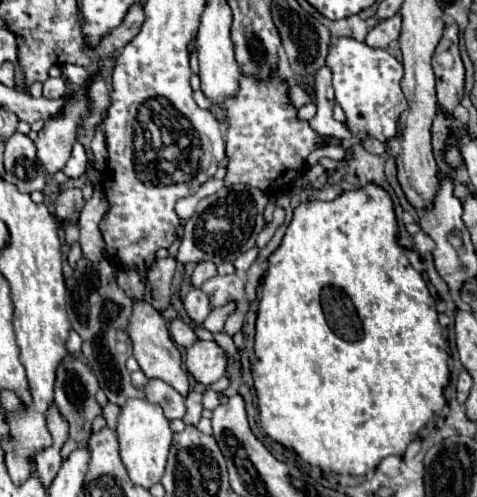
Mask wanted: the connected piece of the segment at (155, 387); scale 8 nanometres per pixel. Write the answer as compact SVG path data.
M147 380L147 384L143 388L139 388L141 392L145 392L145 396L159 404L167 416L167 420L175 420L175 418L183 418L187 408L185 408L185 396L181 396L175 388L171 388L169 384L161 382L161 380Z

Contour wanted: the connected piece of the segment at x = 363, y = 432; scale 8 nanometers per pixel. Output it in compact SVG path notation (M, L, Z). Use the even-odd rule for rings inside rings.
M369 184L369 194L363 188L357 188L357 190L343 192L341 196L329 202L311 200L311 202L299 204L293 210L293 218L287 226L281 246L269 256L269 270L263 278L257 324L255 324L257 326L257 332L255 332L257 364L252 370L255 390L259 398L261 426L273 440L283 444L285 448L293 448L301 460L305 460L311 466L319 466L321 470L365 476L367 472L375 470L383 458L393 456L393 454L401 456L413 438L423 438L423 428L435 422L435 418L441 414L445 406L443 390L449 382L449 368L447 368L443 330L435 312L435 300L431 298L421 272L417 272L409 264L403 248L397 242L397 234L399 234L399 226L397 226L393 200L389 192L377 184ZM355 316L359 316L359 324L363 324L363 340L349 340L349 338L361 338L361 326L353 328Z

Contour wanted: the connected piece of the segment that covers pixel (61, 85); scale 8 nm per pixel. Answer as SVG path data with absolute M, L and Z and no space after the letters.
M49 78L45 84L43 84L43 96L45 98L61 98L63 94L67 92L67 84L63 78Z

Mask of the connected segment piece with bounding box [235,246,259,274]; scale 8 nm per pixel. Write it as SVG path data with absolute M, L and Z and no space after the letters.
M253 246L253 248L251 248L251 250L247 250L245 254L241 254L241 256L235 260L237 274L245 274L245 272L247 272L247 268L255 262L257 254L259 254L259 248L257 248L257 246Z

